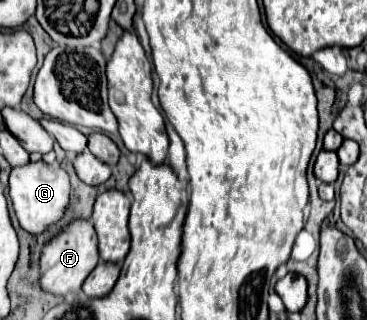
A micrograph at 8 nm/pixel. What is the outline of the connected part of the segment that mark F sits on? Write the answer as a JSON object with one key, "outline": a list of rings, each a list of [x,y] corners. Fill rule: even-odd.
{"outline":[[[76,220],[58,238],[44,246],[40,258],[40,284],[44,290],[56,296],[66,296],[68,292],[82,288],[82,282],[94,270],[98,260],[100,256],[94,226],[88,220]]]}

